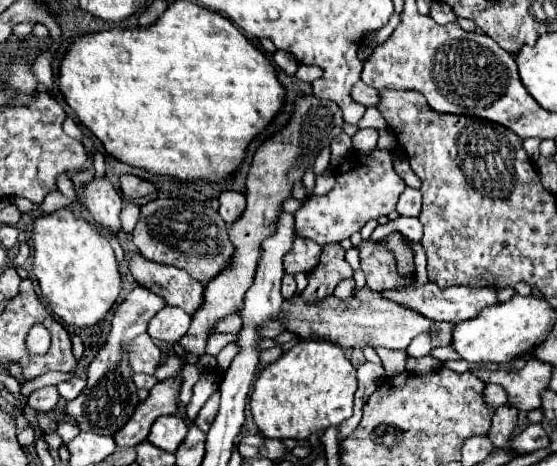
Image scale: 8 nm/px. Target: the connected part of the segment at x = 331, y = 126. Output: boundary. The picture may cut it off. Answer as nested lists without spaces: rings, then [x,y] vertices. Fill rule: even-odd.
[[[302,96],[296,102],[296,110],[292,114],[290,124],[280,134],[274,134],[272,138],[268,138],[256,150],[250,172],[248,172],[248,180],[246,180],[246,186],[248,186],[246,210],[244,210],[242,218],[238,222],[234,222],[230,228],[230,240],[236,246],[234,260],[230,262],[230,266],[224,272],[220,272],[214,280],[210,280],[206,284],[204,302],[192,316],[190,328],[184,334],[184,338],[180,340],[180,344],[188,352],[202,356],[206,338],[208,338],[214,322],[228,314],[236,314],[238,310],[242,310],[244,294],[254,280],[254,272],[258,266],[256,260],[260,258],[260,252],[262,252],[260,244],[264,238],[274,234],[274,224],[282,212],[282,202],[290,198],[290,190],[292,190],[294,182],[298,182],[302,178],[304,170],[314,164],[318,152],[324,146],[328,146],[332,142],[332,138],[336,138],[342,132],[342,120],[340,120],[342,110],[336,104],[322,104],[322,102],[328,102],[328,100],[318,100],[316,96]],[[322,106],[326,108],[324,112],[320,110]],[[328,108],[338,108],[338,110],[328,110]],[[332,118],[338,118],[338,120],[332,120]]]

